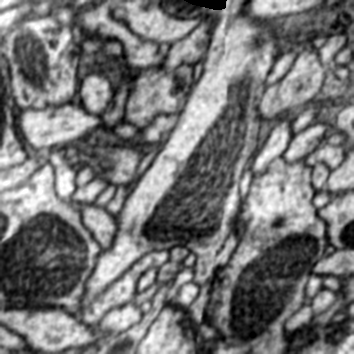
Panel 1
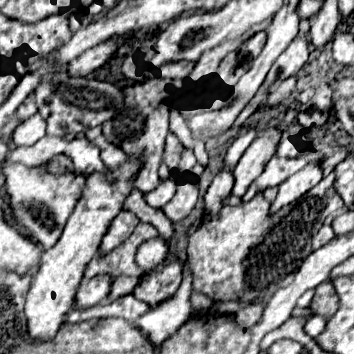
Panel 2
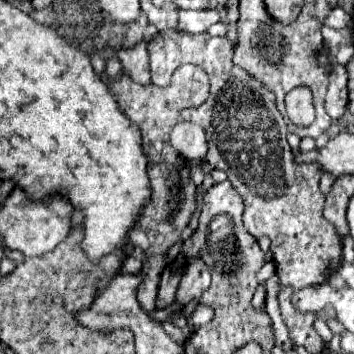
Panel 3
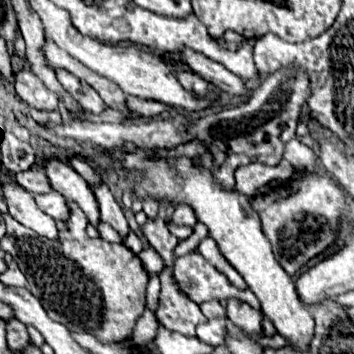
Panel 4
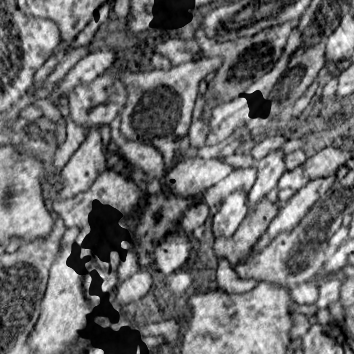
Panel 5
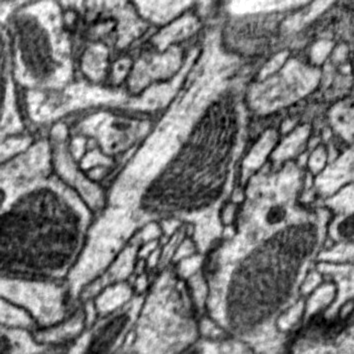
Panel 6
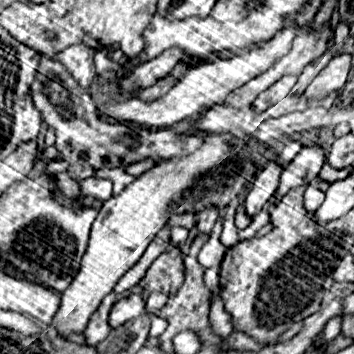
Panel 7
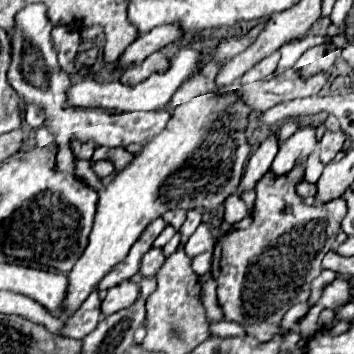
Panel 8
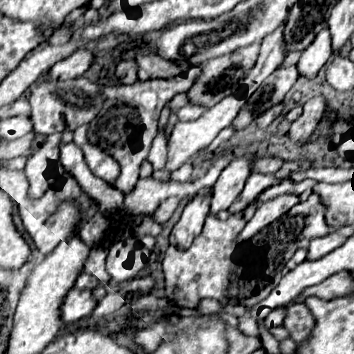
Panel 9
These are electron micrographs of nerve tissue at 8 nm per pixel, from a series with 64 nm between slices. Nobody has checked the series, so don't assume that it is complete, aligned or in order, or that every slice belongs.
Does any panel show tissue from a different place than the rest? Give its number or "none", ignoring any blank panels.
3

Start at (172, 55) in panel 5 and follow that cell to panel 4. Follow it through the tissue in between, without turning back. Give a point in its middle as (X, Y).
(147, 108)

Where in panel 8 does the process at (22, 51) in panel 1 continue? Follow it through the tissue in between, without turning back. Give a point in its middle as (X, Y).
(35, 75)

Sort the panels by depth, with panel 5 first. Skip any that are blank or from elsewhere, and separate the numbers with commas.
5, 9, 2, 4, 7, 8, 6, 1

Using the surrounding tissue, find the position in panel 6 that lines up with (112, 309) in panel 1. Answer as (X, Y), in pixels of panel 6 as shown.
(107, 285)

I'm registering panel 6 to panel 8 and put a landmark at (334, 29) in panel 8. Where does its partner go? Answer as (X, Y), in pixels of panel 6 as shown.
(343, 26)

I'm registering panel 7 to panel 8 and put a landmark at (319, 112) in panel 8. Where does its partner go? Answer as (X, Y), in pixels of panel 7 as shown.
(330, 125)

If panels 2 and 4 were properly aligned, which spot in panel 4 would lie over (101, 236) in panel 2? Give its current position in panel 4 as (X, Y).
(236, 260)

